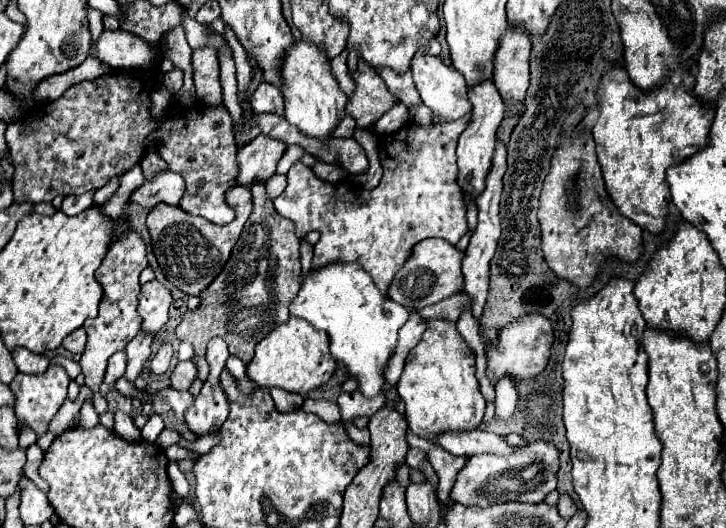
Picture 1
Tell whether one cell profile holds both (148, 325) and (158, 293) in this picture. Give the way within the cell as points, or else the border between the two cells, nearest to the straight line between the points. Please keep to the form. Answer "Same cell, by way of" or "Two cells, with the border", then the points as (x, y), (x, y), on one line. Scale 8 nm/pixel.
Same cell, by way of (158, 315)

